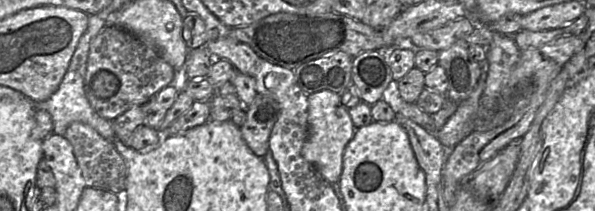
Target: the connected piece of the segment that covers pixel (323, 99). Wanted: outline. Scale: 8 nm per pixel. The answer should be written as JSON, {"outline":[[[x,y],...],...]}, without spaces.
{"outline":[[[322,90],[308,95],[309,134],[301,152],[302,156],[330,183],[340,180],[344,150],[356,130],[348,110],[343,105],[340,94],[333,91]]]}

